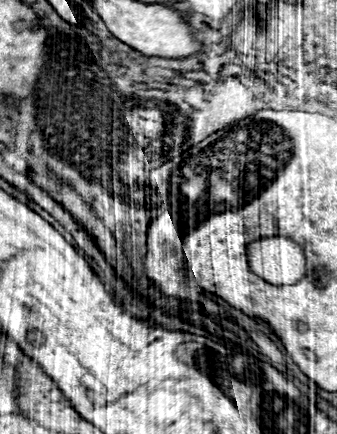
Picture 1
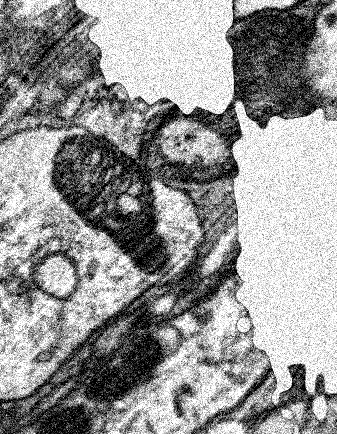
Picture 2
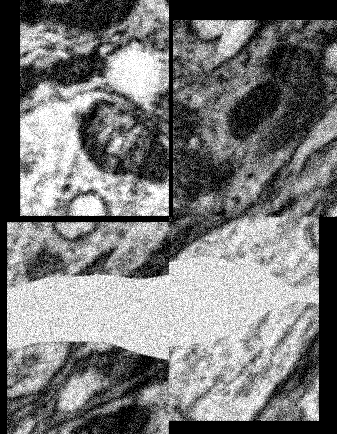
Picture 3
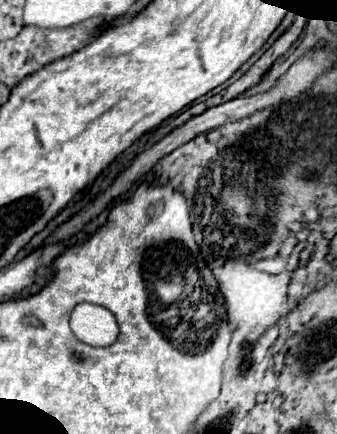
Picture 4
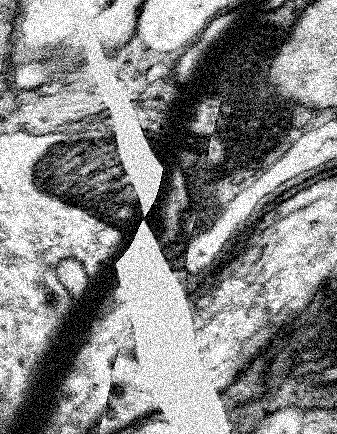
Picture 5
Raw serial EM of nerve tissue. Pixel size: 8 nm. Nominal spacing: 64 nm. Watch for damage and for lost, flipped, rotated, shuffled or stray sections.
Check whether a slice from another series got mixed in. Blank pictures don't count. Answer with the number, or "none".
none

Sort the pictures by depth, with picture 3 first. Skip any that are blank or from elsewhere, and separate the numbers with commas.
3, 4, 1, 2, 5

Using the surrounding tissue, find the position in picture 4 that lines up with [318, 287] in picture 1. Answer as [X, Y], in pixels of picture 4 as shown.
[65, 347]

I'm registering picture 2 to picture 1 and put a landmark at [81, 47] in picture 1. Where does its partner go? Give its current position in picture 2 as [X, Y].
[271, 26]

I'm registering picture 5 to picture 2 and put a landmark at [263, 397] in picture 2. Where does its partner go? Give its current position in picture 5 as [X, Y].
[254, 393]

